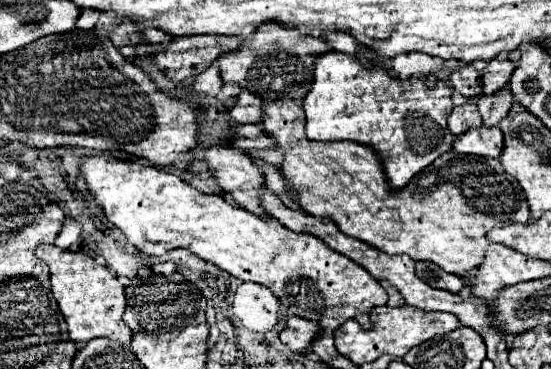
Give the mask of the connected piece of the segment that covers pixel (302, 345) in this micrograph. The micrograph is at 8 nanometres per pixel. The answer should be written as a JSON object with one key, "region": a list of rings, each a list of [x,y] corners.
{"region":[[[291,317],[287,321],[287,327],[281,331],[281,341],[297,353],[307,353],[311,343],[321,333],[321,327],[317,323],[311,323],[303,317]]]}

